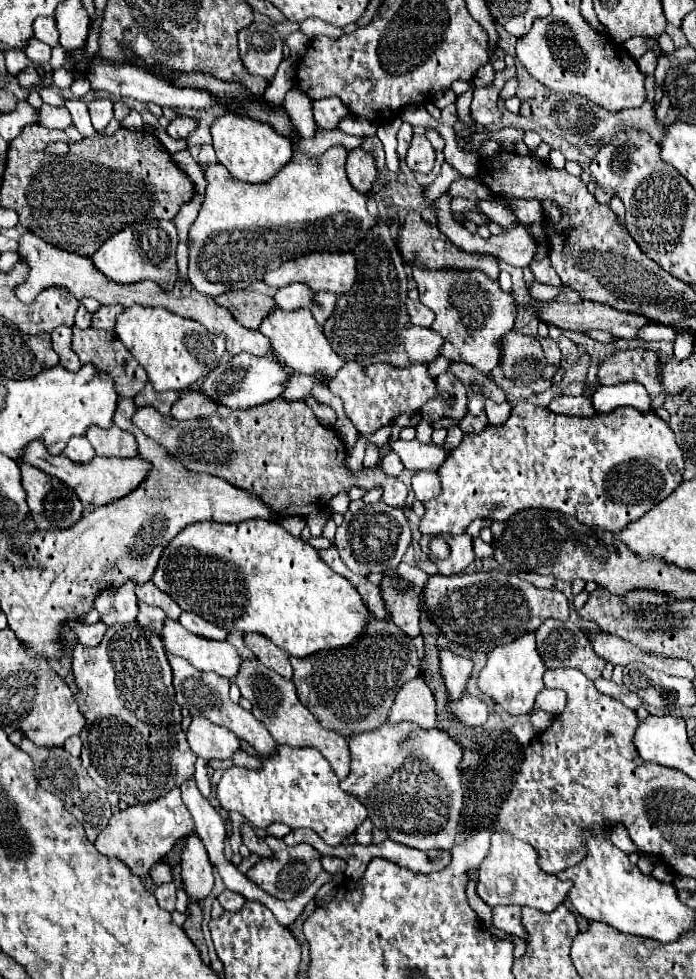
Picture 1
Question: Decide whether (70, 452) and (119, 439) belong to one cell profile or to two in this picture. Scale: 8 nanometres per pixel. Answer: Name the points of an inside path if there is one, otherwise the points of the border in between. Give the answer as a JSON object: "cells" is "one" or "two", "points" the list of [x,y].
{"cells":"two","points":[[85,435],[87,437],[87,440],[89,440],[89,442],[91,443],[91,446],[93,447],[93,450],[95,451],[96,455]]}

